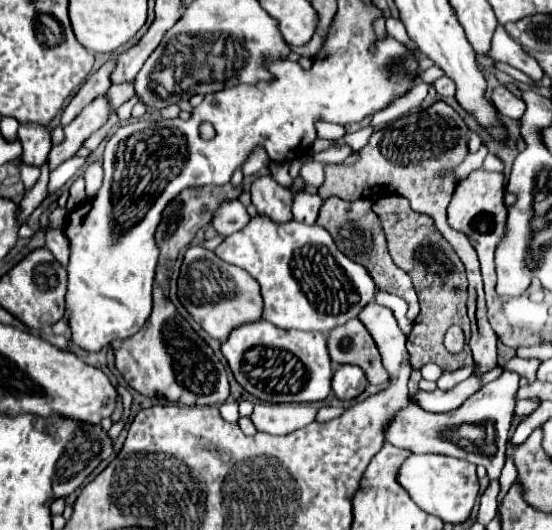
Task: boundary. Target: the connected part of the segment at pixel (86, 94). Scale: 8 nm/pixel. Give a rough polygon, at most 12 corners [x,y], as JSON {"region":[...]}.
{"region":[[115,60],[91,72],[63,110],[67,126],[93,98],[111,86]]}

